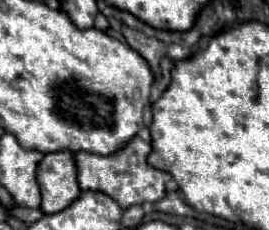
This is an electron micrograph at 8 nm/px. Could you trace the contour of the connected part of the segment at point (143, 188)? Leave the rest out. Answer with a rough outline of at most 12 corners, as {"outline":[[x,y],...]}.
{"outline":[[137,135],[111,155],[75,151],[79,187],[121,209],[159,201],[171,175]]}

